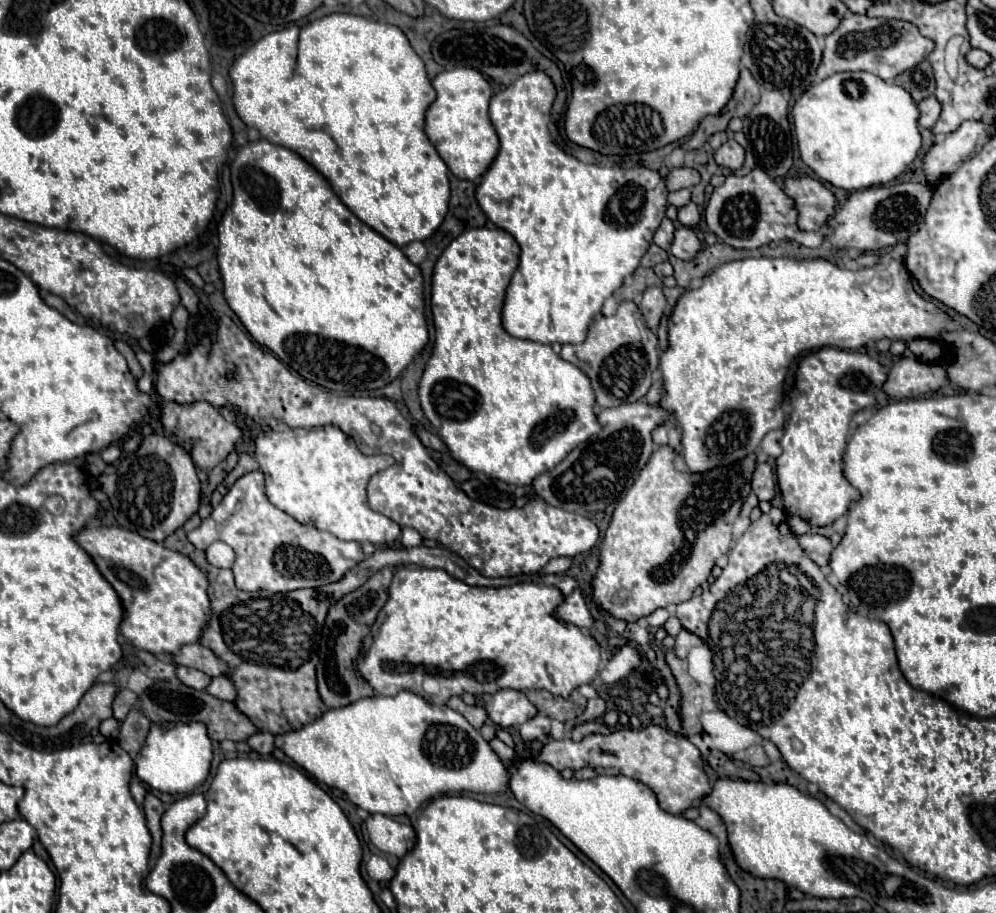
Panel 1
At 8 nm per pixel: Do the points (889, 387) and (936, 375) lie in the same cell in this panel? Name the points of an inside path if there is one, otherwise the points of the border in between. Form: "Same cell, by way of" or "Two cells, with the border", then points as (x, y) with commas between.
Same cell, by way of (937, 377)

